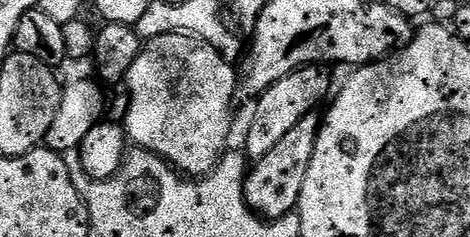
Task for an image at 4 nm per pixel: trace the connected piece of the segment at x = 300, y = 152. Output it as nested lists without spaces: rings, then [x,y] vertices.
[[[316,115],[303,118],[271,154],[256,161],[248,169],[245,178],[245,200],[249,209],[257,213],[262,220],[278,220],[294,211],[299,202],[299,194],[303,190],[303,178],[307,178],[307,166],[311,166],[311,158],[315,154],[315,142],[319,131],[319,120]]]

